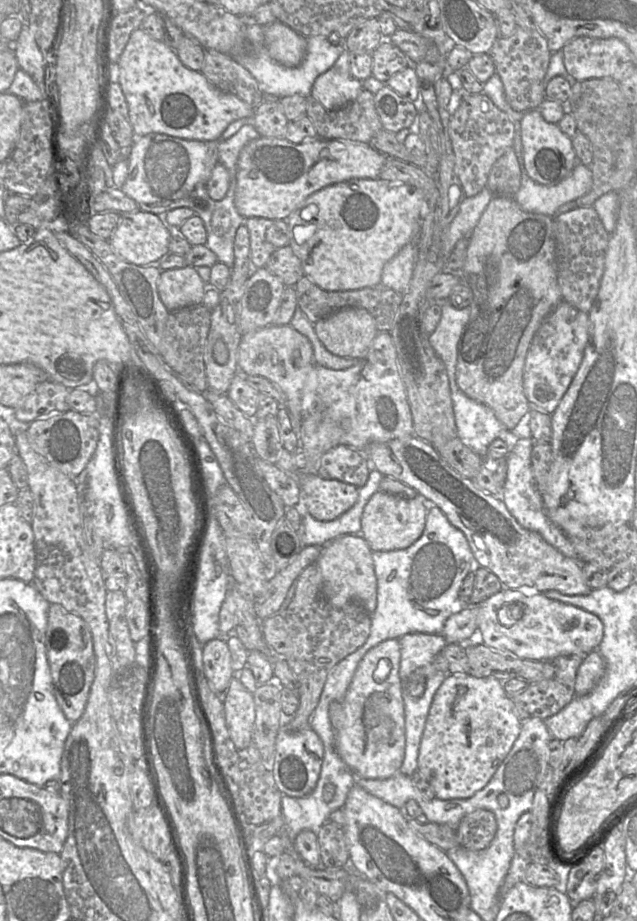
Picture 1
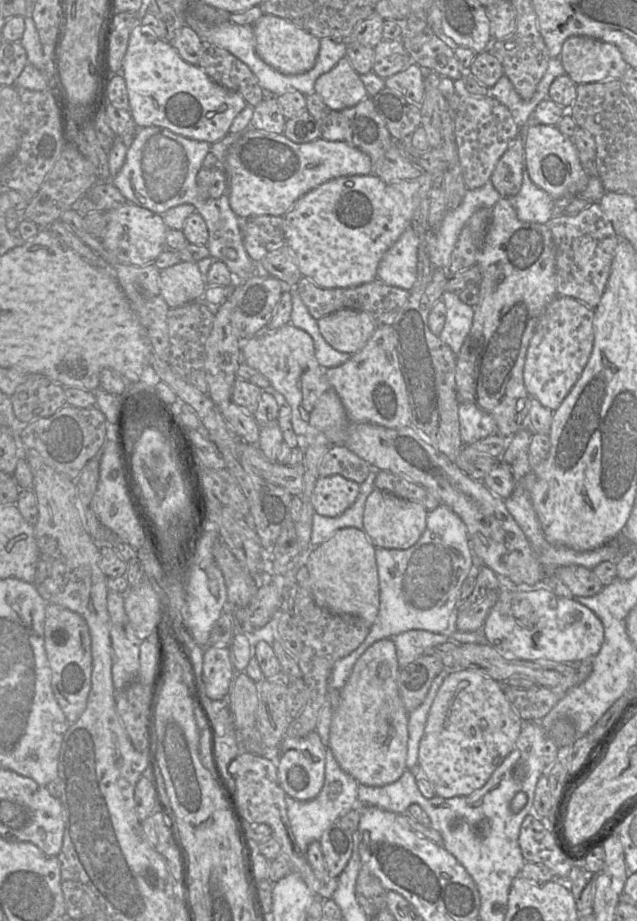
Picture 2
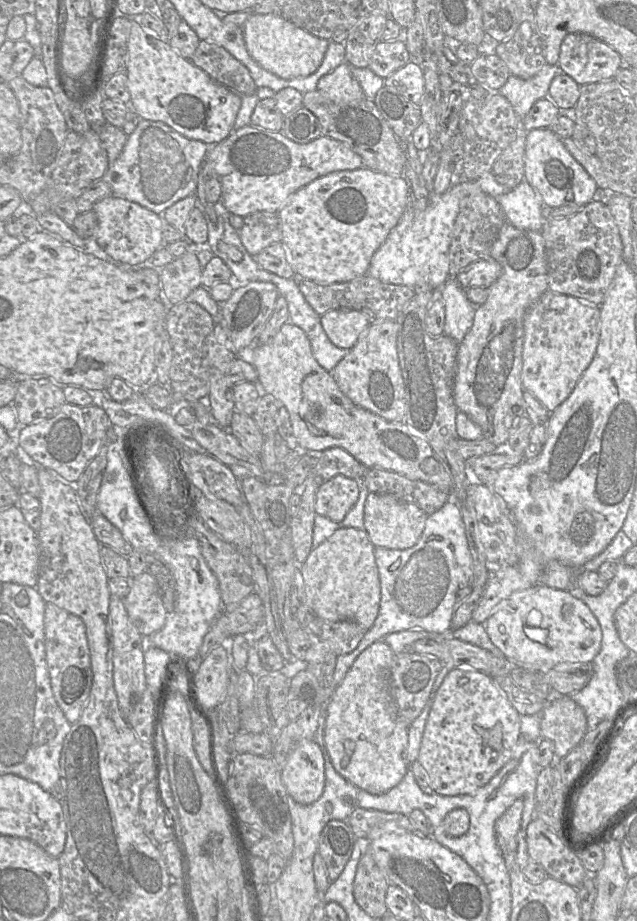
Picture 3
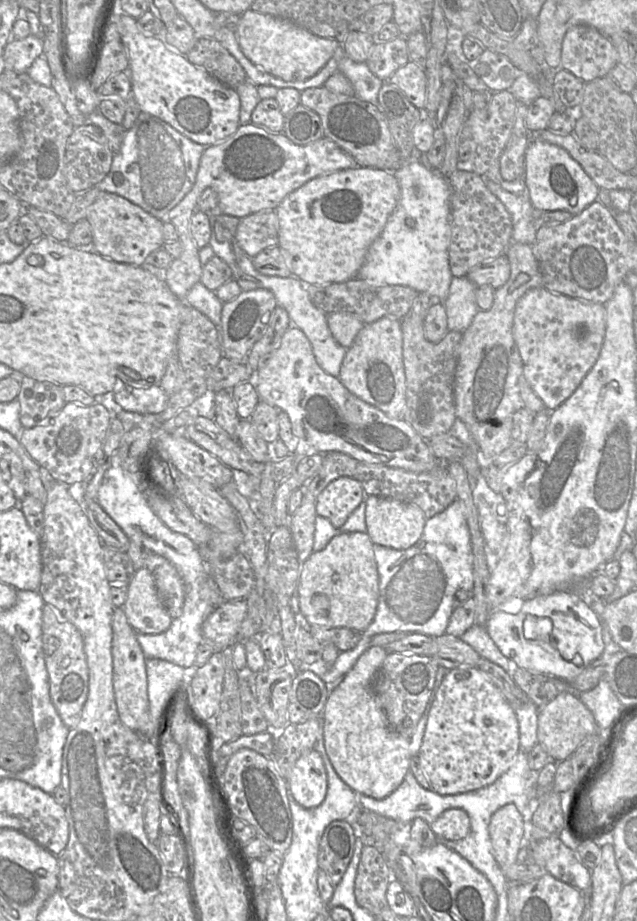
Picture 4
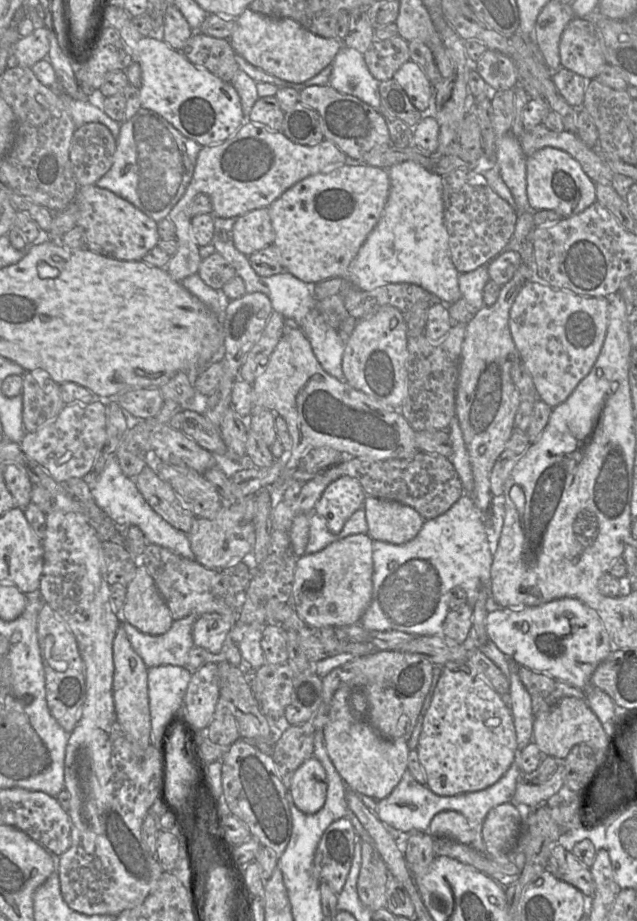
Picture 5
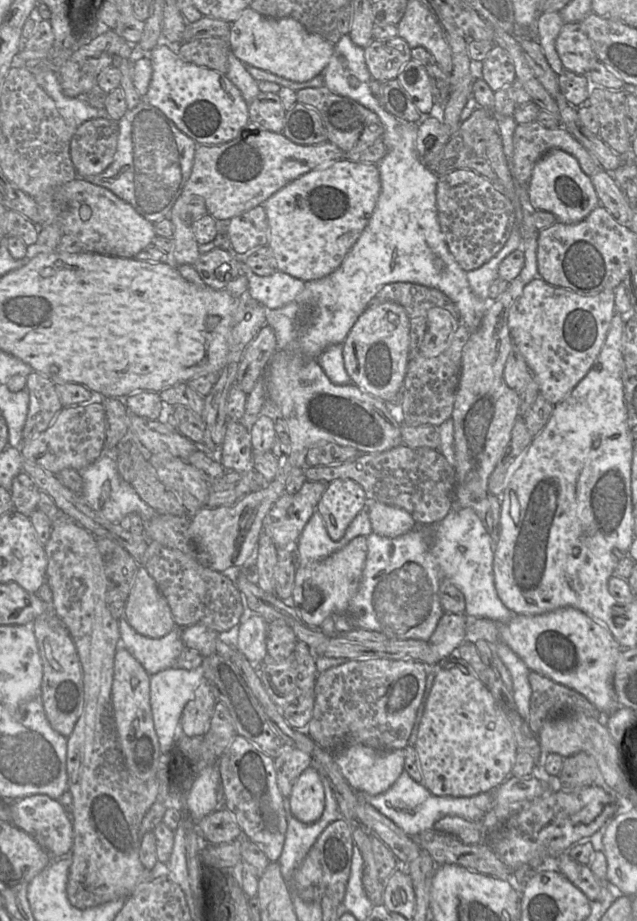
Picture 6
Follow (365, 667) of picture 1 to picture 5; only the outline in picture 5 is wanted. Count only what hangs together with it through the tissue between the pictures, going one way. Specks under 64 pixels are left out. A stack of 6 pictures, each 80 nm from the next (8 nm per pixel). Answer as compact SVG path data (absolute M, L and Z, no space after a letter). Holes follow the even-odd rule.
M340 687L334 694L329 721L324 726L327 753L348 789L376 800L389 796L407 770L409 749L405 741L380 736L367 722L355 720L349 709L350 688Z

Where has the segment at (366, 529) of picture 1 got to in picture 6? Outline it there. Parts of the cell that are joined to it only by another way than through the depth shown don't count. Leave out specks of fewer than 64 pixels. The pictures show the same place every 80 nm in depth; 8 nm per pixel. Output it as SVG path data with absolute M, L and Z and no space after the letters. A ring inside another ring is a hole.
M378 501L367 505L372 531L376 534L394 538L406 534L417 526L417 522L406 510Z

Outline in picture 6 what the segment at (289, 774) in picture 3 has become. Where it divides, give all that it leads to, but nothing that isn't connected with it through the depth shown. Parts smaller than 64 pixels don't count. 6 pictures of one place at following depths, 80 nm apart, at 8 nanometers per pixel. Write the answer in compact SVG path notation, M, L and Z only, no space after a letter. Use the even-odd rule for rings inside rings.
M311 765L296 780L289 797L293 816L311 824L320 819L325 808L325 792L318 771Z

